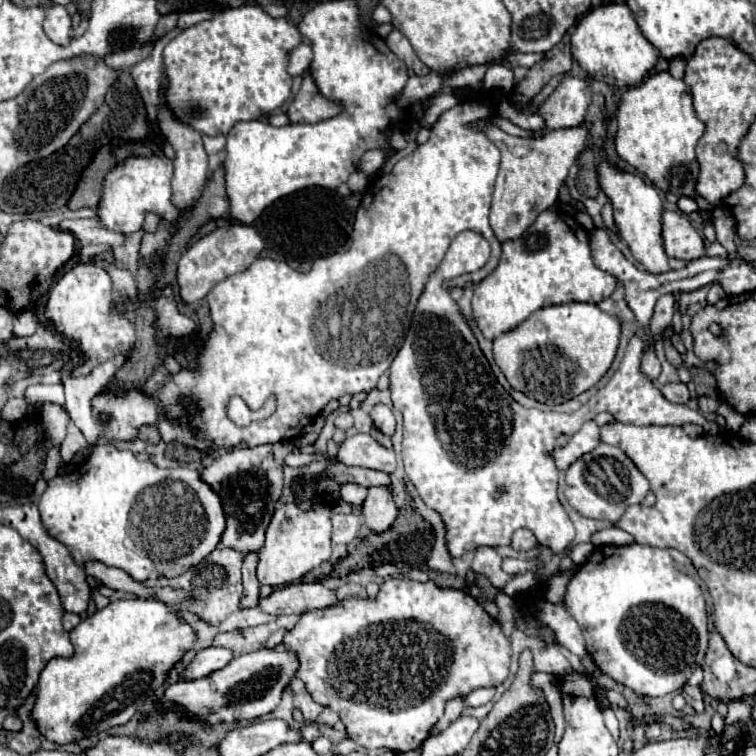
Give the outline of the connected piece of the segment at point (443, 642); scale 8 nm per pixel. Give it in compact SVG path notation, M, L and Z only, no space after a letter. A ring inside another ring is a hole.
M387 578L377 594L377 600L357 600L357 598L349 598L339 602L337 606L325 608L325 610L313 610L313 612L305 612L299 622L295 624L293 630L289 630L283 638L283 646L289 652L295 652L299 656L299 668L297 668L297 678L305 682L307 692L311 694L311 698L315 702L319 702L321 706L329 706L331 710L335 710L341 716L341 722L347 728L347 736L351 740L355 740L357 744L361 744L367 750L377 750L377 748L389 748L393 752L409 752L419 748L425 738L429 738L433 726L439 722L439 718L443 716L445 704L447 700L455 698L455 696L465 696L475 688L481 686L497 686L501 684L507 674L509 674L509 660L511 660L511 646L509 640L503 636L499 624L495 618L491 618L483 606L471 596L465 594L463 590L451 590L451 588L439 588L433 580L429 580L427 584L423 582L413 582L413 580L397 580L397 578Z

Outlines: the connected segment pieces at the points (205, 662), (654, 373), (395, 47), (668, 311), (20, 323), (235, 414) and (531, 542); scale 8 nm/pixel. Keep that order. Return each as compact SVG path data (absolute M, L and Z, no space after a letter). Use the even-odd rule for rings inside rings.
M203 648L195 654L195 658L191 660L191 664L183 670L181 678L185 680L195 680L195 678L203 678L215 670L225 668L231 662L233 654L225 648Z
M649 350L649 352L643 356L643 360L641 360L641 370L643 370L651 380L657 380L657 378L659 378L659 374L661 374L661 362L657 360L657 356L655 356L653 350Z
M393 30L393 32L385 38L385 42L387 42L387 46L391 48L391 52L395 52L395 56L399 56L399 58L407 64L407 68L411 68L417 76L423 76L423 74L429 72L429 68L415 56L409 40L407 40L399 30Z
M665 294L657 300L655 304L655 314L651 318L651 334L661 334L669 324L671 324L671 318L673 318L673 296L671 294Z
M23 310L13 318L13 334L15 336L31 336L37 330L37 318L31 310Z
M231 398L229 406L227 406L227 414L229 414L229 418L233 418L235 424L251 424L253 418L267 418L269 408L261 408L257 412L251 412L251 408L247 408L247 404L243 400Z
M521 528L521 530L517 530L517 532L513 534L511 546L513 546L517 552L529 552L529 550L533 550L533 548L537 546L537 538L535 538L529 530Z

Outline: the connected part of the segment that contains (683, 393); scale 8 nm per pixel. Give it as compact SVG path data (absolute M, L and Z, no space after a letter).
M669 382L661 386L661 394L673 402L673 404L687 404L689 402L689 390L683 382Z

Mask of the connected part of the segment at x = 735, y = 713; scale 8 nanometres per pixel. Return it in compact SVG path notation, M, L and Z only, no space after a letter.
M735 700L735 702L729 704L729 714L725 718L725 726L735 724L735 720L747 720L747 704L745 704L745 700Z

